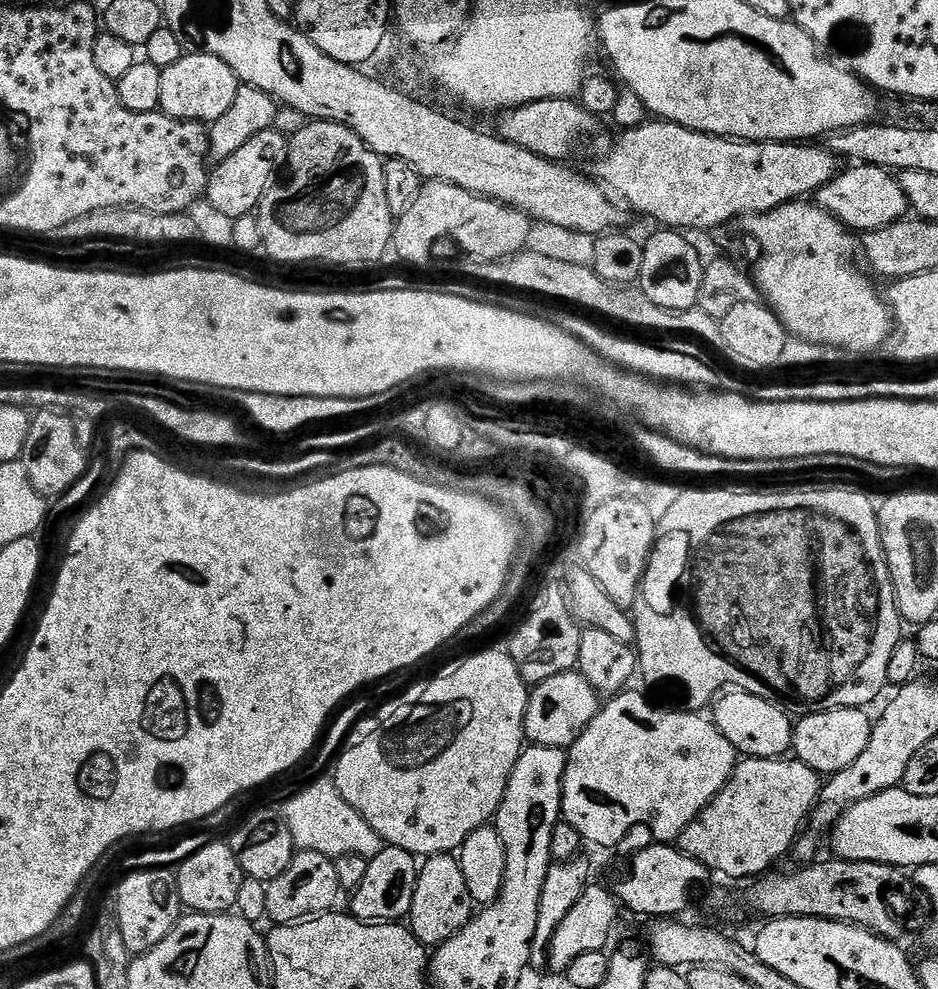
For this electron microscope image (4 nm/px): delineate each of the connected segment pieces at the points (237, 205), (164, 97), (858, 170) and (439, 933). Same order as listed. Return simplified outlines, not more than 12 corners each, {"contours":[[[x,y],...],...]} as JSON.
{"contours":[[[273,130],[250,138],[208,178],[206,204],[253,215],[288,162]],[[188,52],[162,71],[159,111],[211,126],[234,103],[234,70]],[[857,163],[814,193],[856,234],[910,212],[889,169]],[[427,857],[407,927],[439,946],[471,922],[459,859]]]}

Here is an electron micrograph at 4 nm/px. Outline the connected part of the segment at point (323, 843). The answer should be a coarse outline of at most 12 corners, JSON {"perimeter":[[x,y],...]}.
{"perimeter":[[331,775],[278,809],[297,849],[374,857],[383,840]]}

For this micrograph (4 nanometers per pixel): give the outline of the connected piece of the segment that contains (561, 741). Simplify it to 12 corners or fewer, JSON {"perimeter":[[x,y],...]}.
{"perimeter":[[579,671],[528,697],[529,745],[569,749],[594,722],[600,693]]}

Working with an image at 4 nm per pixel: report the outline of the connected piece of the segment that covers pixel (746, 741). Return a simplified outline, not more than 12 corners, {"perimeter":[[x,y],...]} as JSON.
{"perimeter":[[728,690],[710,716],[741,757],[792,752],[793,717]]}

